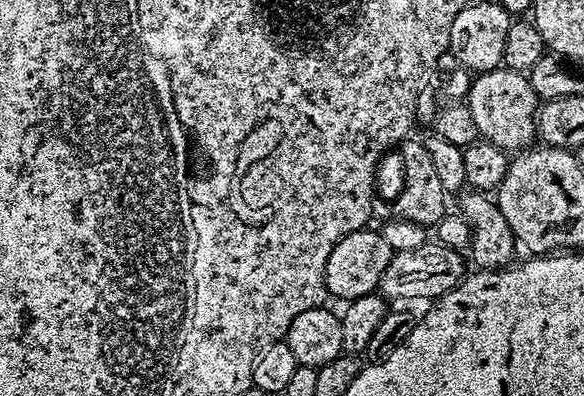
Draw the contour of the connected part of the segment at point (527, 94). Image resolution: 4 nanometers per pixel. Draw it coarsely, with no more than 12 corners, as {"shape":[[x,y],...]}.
{"shape":[[477,73],[478,135],[507,154],[535,143],[540,98],[527,73]]}

